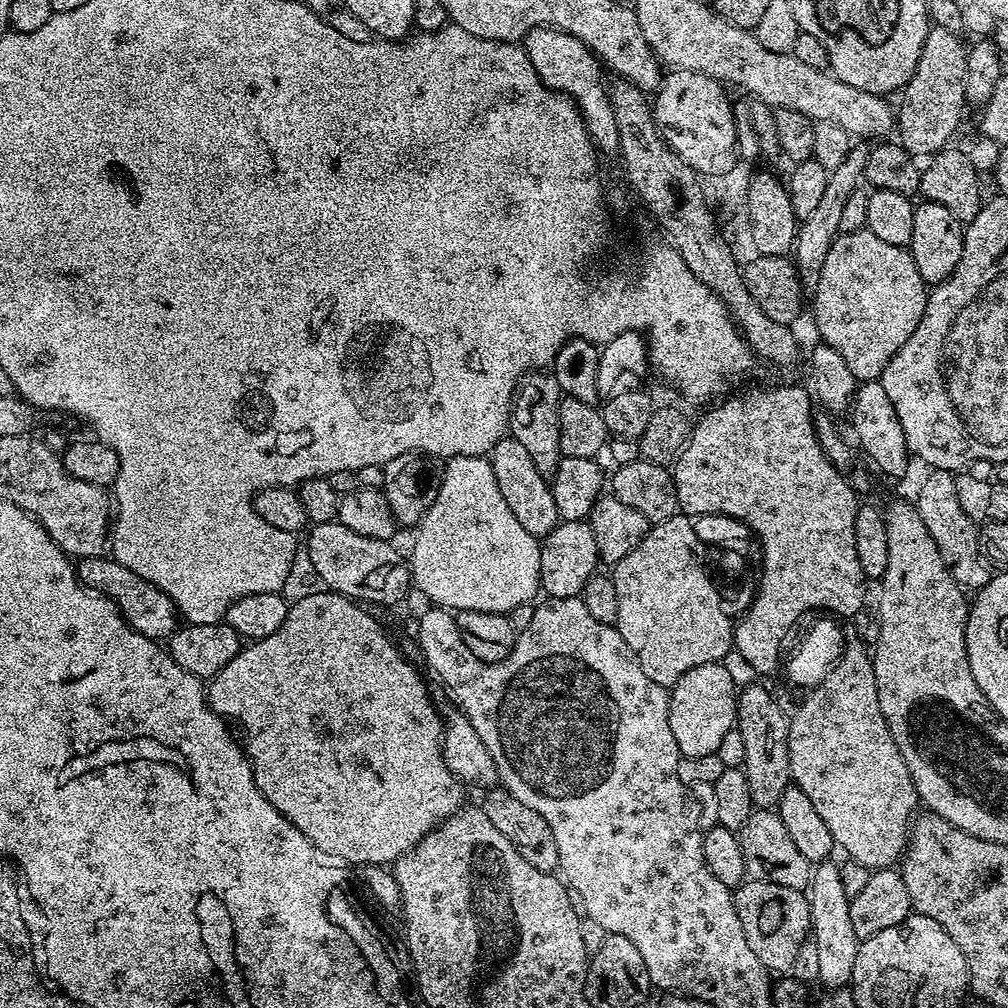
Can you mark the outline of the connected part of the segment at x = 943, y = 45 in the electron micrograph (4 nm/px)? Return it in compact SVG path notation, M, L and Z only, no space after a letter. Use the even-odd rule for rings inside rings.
M929 27L926 42L923 43L916 72L905 84L902 104L896 114L896 132L899 143L913 157L923 158L935 155L951 140L966 106L965 96L965 45L961 37L945 27Z

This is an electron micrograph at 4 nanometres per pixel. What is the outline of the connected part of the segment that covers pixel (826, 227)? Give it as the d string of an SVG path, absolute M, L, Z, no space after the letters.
M854 146L849 153L850 158L846 158L842 162L842 166L838 166L838 170L828 174L826 194L822 194L821 200L818 201L818 207L814 209L814 214L810 214L810 218L806 218L799 225L795 237L794 263L803 287L810 292L815 291L818 278L821 276L822 266L825 265L826 254L830 250L832 241L836 239L839 233L839 222L841 221L842 210L845 209L846 200L861 187L864 180L868 148Z

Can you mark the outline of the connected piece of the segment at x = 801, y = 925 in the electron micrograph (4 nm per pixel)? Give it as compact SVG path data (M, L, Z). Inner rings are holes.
M748 878L735 889L732 901L738 922L742 922L742 934L746 934L746 943L750 950L754 950L758 962L762 962L769 973L787 973L798 958L802 946L809 943L813 931L809 897L790 886L767 884Z

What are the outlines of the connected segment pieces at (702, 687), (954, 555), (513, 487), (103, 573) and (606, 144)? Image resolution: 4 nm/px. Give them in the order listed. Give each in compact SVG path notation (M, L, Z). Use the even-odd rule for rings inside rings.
M723 663L703 664L686 674L679 682L671 685L668 698L670 730L674 730L674 742L678 742L681 756L702 758L716 752L722 746L722 738L737 723L737 685L732 685L732 676Z
M932 470L927 474L929 476L920 484L914 506L922 522L926 522L926 530L930 530L930 538L934 538L934 546L938 546L938 554L942 554L942 562L956 583L968 590L979 590L992 579L994 572L982 551L982 536L977 525L958 503L956 476L948 470Z
M502 438L492 447L490 463L494 478L498 482L498 490L502 490L502 498L506 498L506 506L510 506L514 518L522 522L522 530L537 538L549 536L560 520L558 510L554 506L554 494L549 481L544 480L542 474L538 474L538 466L534 466L522 442Z
M104 554L79 557L75 570L76 575L80 577L80 583L85 588L91 588L92 591L107 596L120 611L124 621L138 634L157 642L164 642L176 633L178 627L176 604L158 586L134 574L134 570L122 566L117 560Z
M551 26L531 28L523 38L522 47L541 82L554 92L563 92L580 109L593 145L601 153L615 153L620 147L618 126L614 122L614 110L608 101L605 81L600 81L601 65L597 57L588 51L581 40Z

